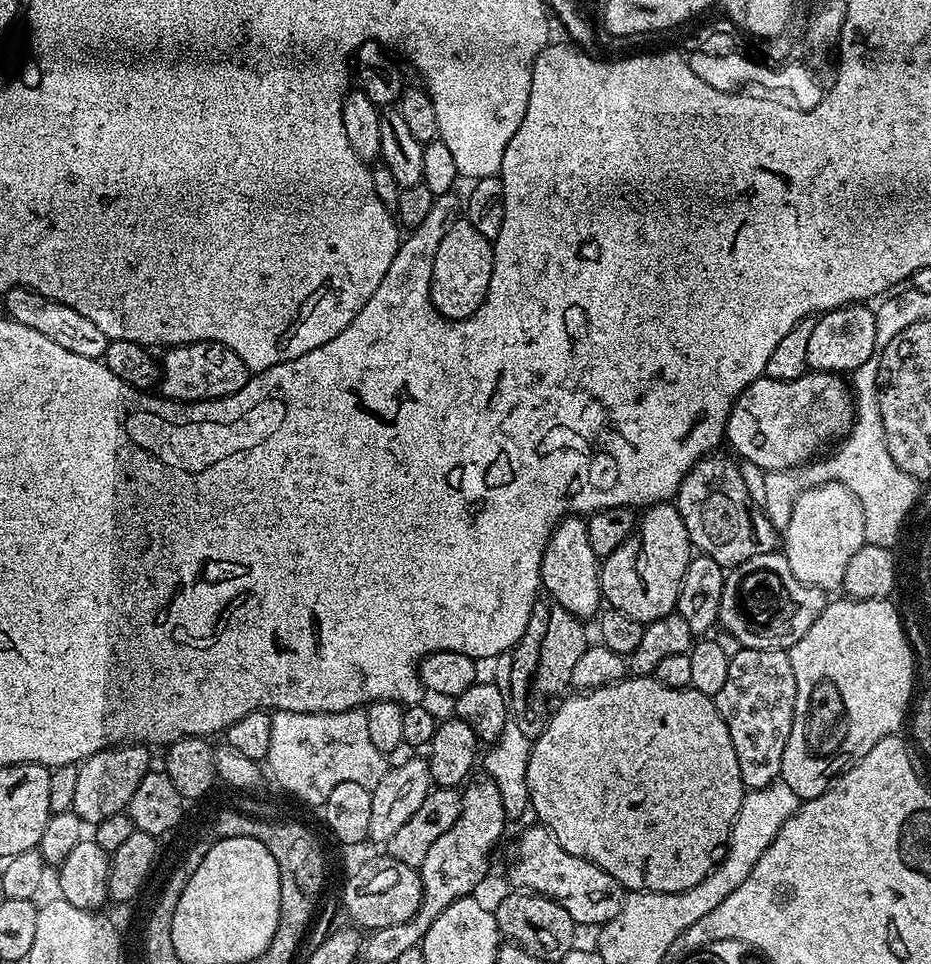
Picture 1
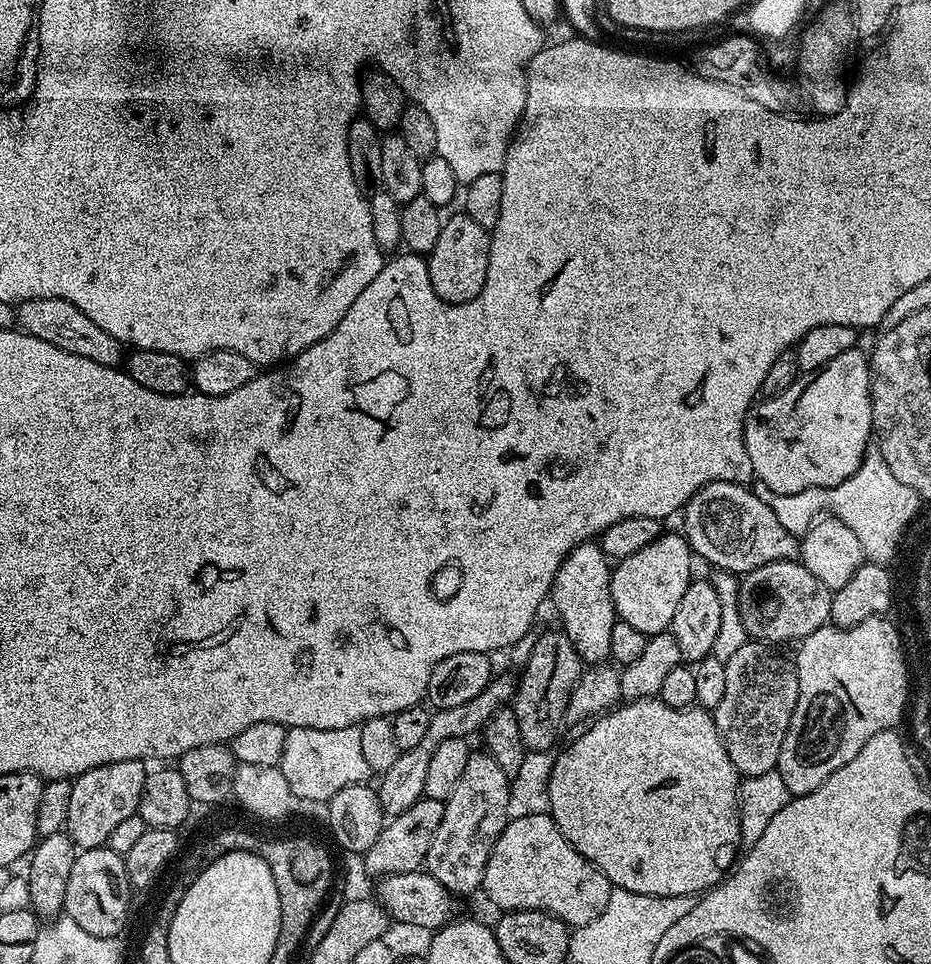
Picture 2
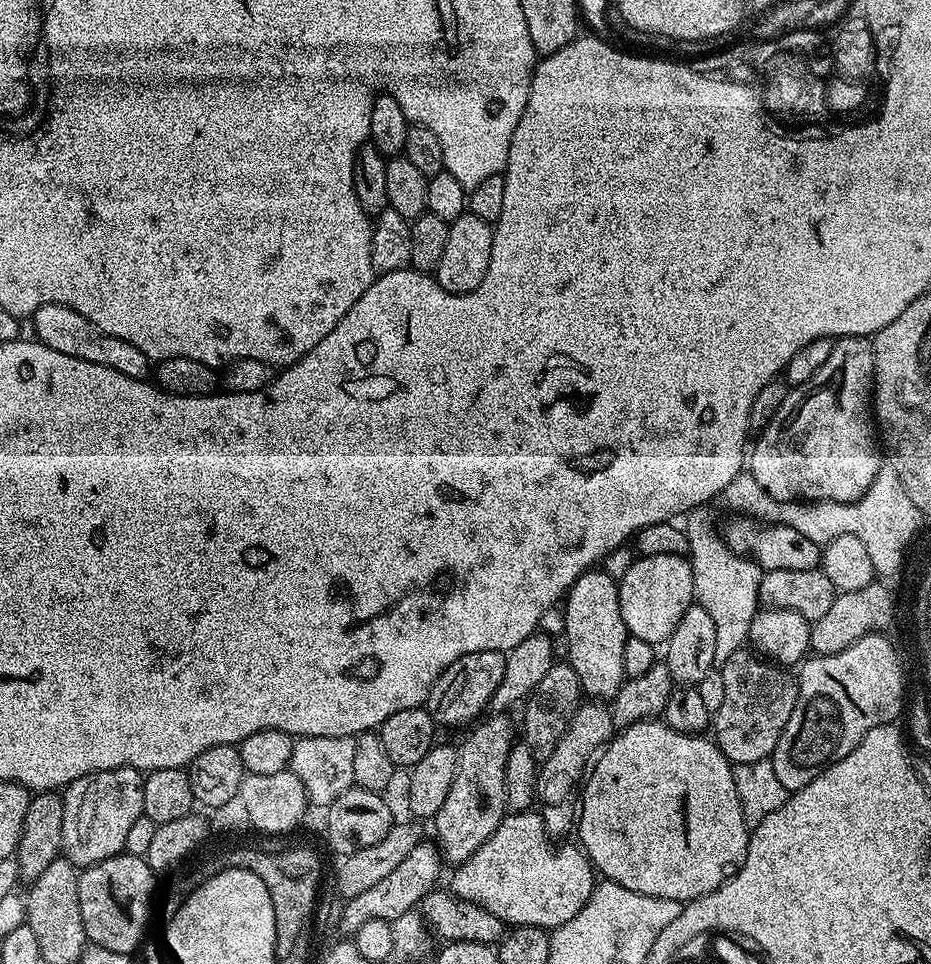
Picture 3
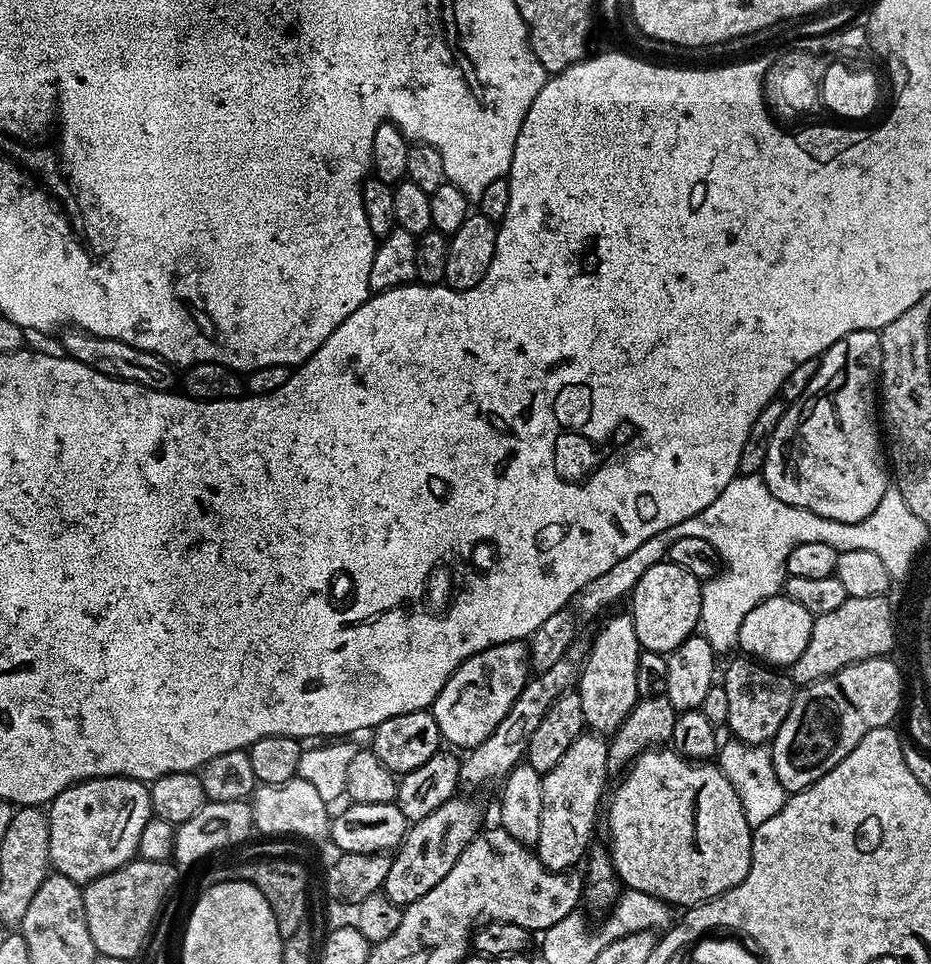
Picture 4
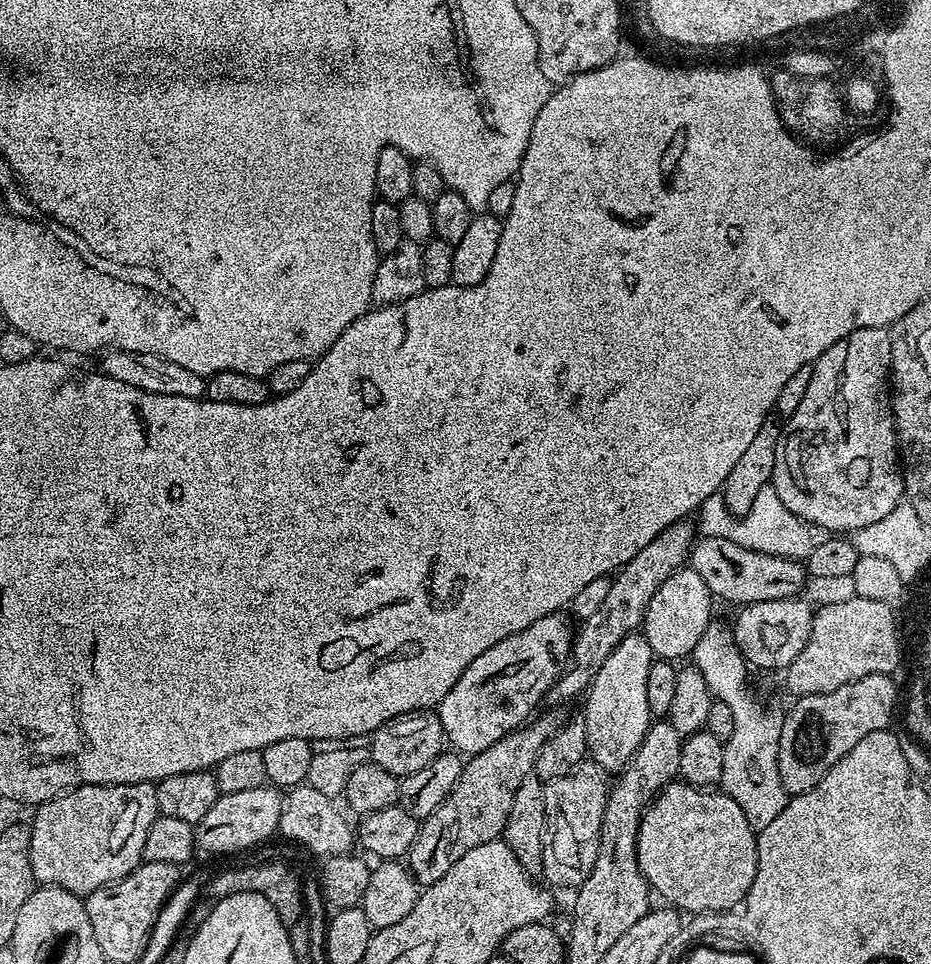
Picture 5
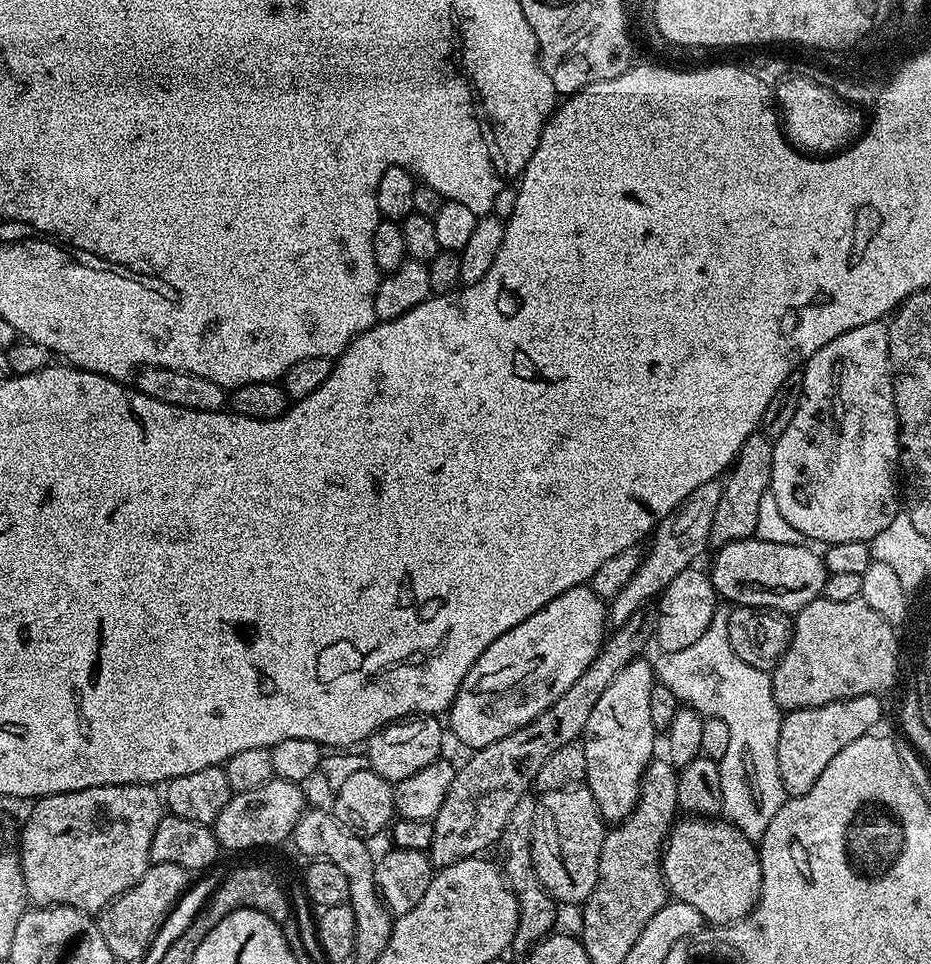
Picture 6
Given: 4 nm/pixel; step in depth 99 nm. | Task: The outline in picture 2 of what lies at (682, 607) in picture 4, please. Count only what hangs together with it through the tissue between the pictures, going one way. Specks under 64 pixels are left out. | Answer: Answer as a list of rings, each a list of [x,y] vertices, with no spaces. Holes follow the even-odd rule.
[[[676,532],[669,536],[668,533],[661,534],[654,542],[650,542],[650,546],[642,546],[638,554],[630,554],[630,558],[619,561],[612,568],[610,590],[617,617],[634,626],[634,630],[642,630],[642,634],[648,637],[671,629],[678,602],[682,602],[682,594],[686,594],[694,579],[694,553],[685,537]]]

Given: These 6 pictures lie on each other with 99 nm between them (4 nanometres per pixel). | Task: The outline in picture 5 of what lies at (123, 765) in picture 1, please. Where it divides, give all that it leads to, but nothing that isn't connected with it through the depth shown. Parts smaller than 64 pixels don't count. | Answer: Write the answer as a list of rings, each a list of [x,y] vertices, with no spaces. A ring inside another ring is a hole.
[[[91,784],[64,792],[39,805],[30,819],[32,838],[30,858],[32,869],[41,885],[70,890],[81,898],[107,884],[115,884],[130,874],[144,860],[142,846],[146,833],[157,818],[156,784]]]

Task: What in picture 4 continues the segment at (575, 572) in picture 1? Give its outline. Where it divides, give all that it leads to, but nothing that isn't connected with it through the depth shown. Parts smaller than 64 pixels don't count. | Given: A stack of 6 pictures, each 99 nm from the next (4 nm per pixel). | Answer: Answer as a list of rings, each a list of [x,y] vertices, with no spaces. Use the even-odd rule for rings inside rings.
[[[631,615],[612,616],[590,640],[588,655],[580,670],[578,691],[582,698],[585,725],[593,733],[617,732],[640,696],[638,690],[638,658],[641,654],[638,634],[634,634]]]

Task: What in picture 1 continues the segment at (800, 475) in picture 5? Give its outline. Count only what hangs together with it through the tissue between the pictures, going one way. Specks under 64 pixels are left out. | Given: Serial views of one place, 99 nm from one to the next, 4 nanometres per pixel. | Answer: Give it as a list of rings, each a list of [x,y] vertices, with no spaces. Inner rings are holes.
[[[811,370],[793,380],[775,380],[763,375],[754,382],[750,382],[750,386],[746,386],[746,390],[742,390],[740,397],[732,403],[732,409],[728,415],[726,440],[727,443],[732,443],[732,448],[741,456],[739,458],[741,461],[763,468],[765,473],[786,471],[815,461],[821,455],[819,452],[827,444],[835,445],[843,441],[844,437],[851,432],[855,421],[854,395],[849,381],[843,375]]]

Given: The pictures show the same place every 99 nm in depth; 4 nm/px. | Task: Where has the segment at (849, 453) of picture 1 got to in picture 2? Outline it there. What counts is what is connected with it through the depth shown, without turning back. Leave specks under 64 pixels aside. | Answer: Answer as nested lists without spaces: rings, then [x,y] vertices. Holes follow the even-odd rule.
[[[876,450],[869,451],[858,466],[858,470],[854,474],[850,474],[850,478],[846,478],[846,482],[842,482],[833,488],[807,488],[799,491],[798,494],[779,495],[769,488],[761,487],[758,493],[762,502],[772,508],[786,530],[797,536],[805,534],[825,514],[831,514],[837,520],[840,520],[846,514],[846,522],[852,522],[854,514],[874,514],[870,510],[874,508],[872,504],[874,504],[876,498],[896,498],[896,500],[900,500],[900,504],[904,504],[904,510],[900,510],[898,514],[906,512],[906,516],[908,516],[908,512],[915,512],[910,506],[912,502],[908,502],[910,490],[900,490],[898,478],[894,478],[890,466],[886,466],[886,462],[880,457],[879,451]]]

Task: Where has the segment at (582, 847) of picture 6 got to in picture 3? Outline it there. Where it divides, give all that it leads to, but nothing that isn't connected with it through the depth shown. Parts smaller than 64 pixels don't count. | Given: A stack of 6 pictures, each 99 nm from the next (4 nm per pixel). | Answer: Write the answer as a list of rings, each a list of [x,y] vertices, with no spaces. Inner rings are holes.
[[[600,702],[581,703],[576,709],[572,725],[566,734],[562,734],[558,746],[554,746],[554,754],[550,754],[550,758],[539,765],[536,777],[538,811],[548,827],[549,836],[559,838],[573,831],[578,819],[578,789],[585,779],[586,769],[613,735],[611,711]]]

